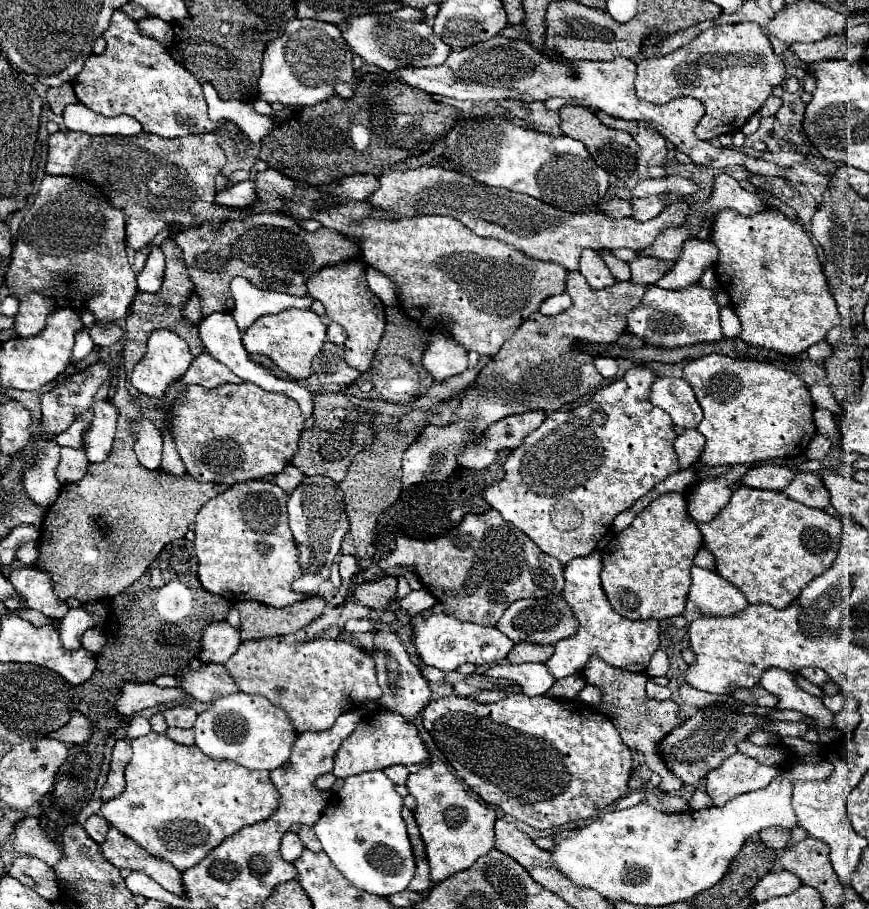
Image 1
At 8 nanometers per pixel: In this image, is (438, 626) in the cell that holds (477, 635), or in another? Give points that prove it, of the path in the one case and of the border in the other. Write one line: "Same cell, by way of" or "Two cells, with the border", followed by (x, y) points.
Same cell, by way of (471, 632)

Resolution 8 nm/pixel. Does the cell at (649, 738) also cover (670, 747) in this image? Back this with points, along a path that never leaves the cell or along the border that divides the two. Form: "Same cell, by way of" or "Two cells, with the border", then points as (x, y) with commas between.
Two cells, with the border (682, 723), (672, 732), (669, 732), (662, 739), (658, 747), (660, 759), (666, 764), (667, 770), (679, 778), (684, 785)

